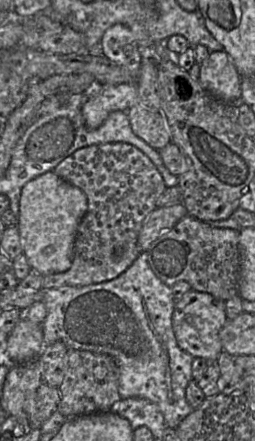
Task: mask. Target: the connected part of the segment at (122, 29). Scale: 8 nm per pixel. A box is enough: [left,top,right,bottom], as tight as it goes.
[102,24,141,73]

